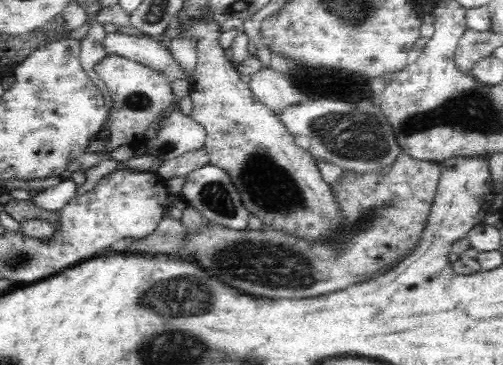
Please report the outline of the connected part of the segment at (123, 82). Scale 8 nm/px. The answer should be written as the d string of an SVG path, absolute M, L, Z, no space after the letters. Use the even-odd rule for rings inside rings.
M107 56L94 67L96 75L106 85L110 99L112 99L112 109L107 111L103 124L99 131L106 131L108 137L102 141L98 134L89 137L85 143L84 152L92 155L106 155L112 153L122 145L138 146L145 142L144 133L147 131L150 123L158 117L161 111L172 105L174 101L171 83L166 76L156 74L145 65L124 60L124 57Z

